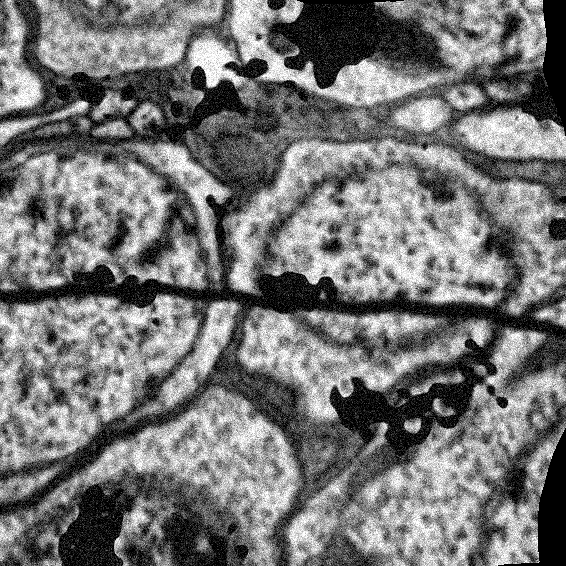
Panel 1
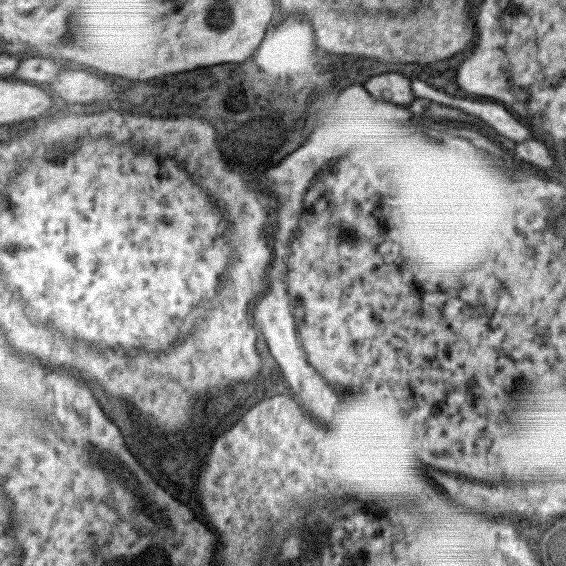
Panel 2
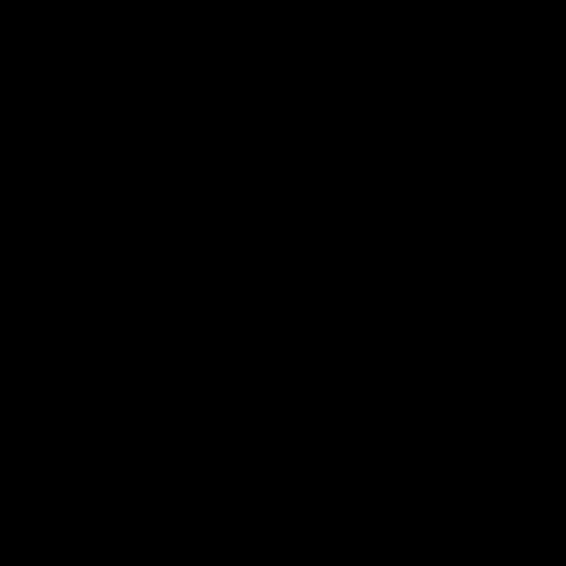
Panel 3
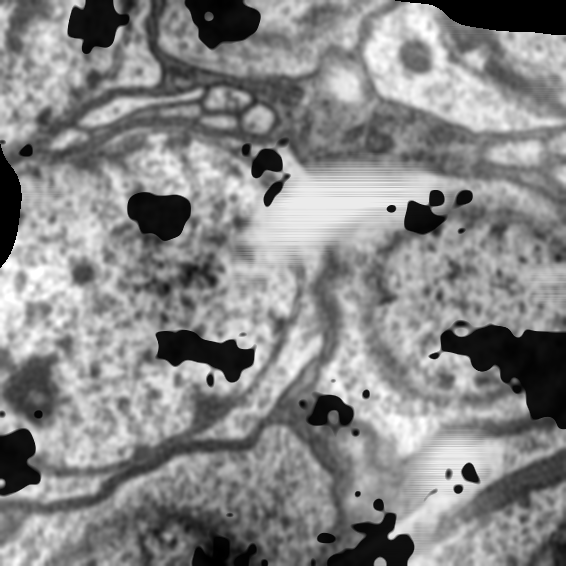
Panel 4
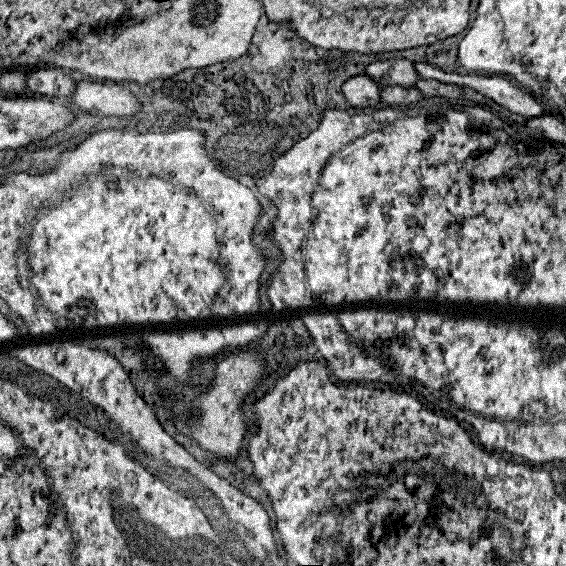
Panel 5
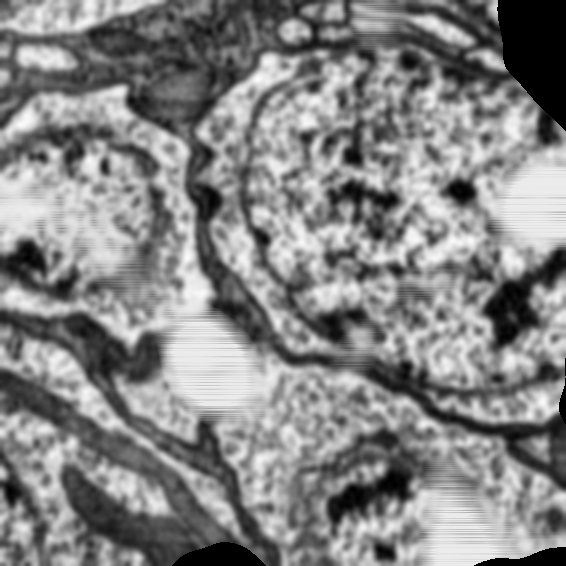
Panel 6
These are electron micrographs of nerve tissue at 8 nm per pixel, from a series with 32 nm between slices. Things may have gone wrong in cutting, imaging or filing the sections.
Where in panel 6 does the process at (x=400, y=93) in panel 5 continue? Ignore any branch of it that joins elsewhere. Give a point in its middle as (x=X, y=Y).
(x=342, y=34)

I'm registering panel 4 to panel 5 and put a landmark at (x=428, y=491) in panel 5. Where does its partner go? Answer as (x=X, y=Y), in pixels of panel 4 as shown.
(x=150, y=544)

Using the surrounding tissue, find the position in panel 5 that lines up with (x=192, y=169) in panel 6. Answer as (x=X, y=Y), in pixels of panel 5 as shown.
(x=252, y=224)

